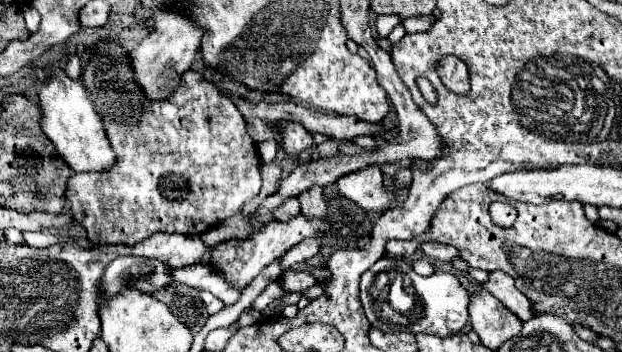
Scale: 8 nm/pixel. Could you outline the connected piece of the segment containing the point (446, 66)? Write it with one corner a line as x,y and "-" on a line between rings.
446,57
446,61
438,65
438,73
442,83
454,93
466,93
466,89
470,87
468,69
458,57

